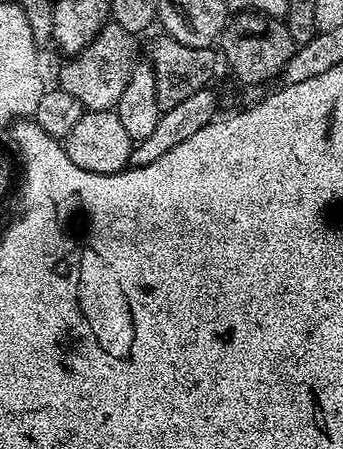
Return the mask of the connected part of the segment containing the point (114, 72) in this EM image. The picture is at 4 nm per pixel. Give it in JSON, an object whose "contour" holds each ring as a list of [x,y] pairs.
{"contour":[[[108,23],[102,32],[82,50],[82,52],[70,55],[69,60],[61,68],[56,83],[67,94],[79,98],[79,102],[90,112],[114,111],[123,98],[123,89],[127,82],[131,82],[131,74],[135,67],[133,60],[134,33],[123,30],[123,26]]]}

